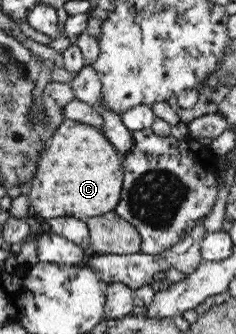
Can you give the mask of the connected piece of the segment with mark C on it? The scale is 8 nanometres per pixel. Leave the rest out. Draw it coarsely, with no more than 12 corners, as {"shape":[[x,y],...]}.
{"shape":[[65,119],[28,192],[43,219],[115,211],[124,169],[94,126]]}

